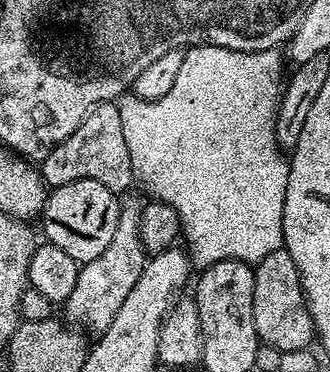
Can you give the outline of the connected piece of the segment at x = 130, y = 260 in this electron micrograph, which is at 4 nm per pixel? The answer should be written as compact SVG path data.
M126 200L119 211L119 223L115 223L115 235L111 235L111 243L107 243L107 251L103 251L103 255L81 265L79 279L75 279L75 291L71 291L71 295L63 303L63 309L66 309L73 317L81 317L82 323L80 322L80 324L86 330L94 329L94 334L100 335L105 332L107 327L111 327L111 319L115 319L119 307L123 307L123 299L127 299L131 287L135 287L135 283L139 283L139 275L143 275L147 254L139 233L140 222L141 205L138 202Z

